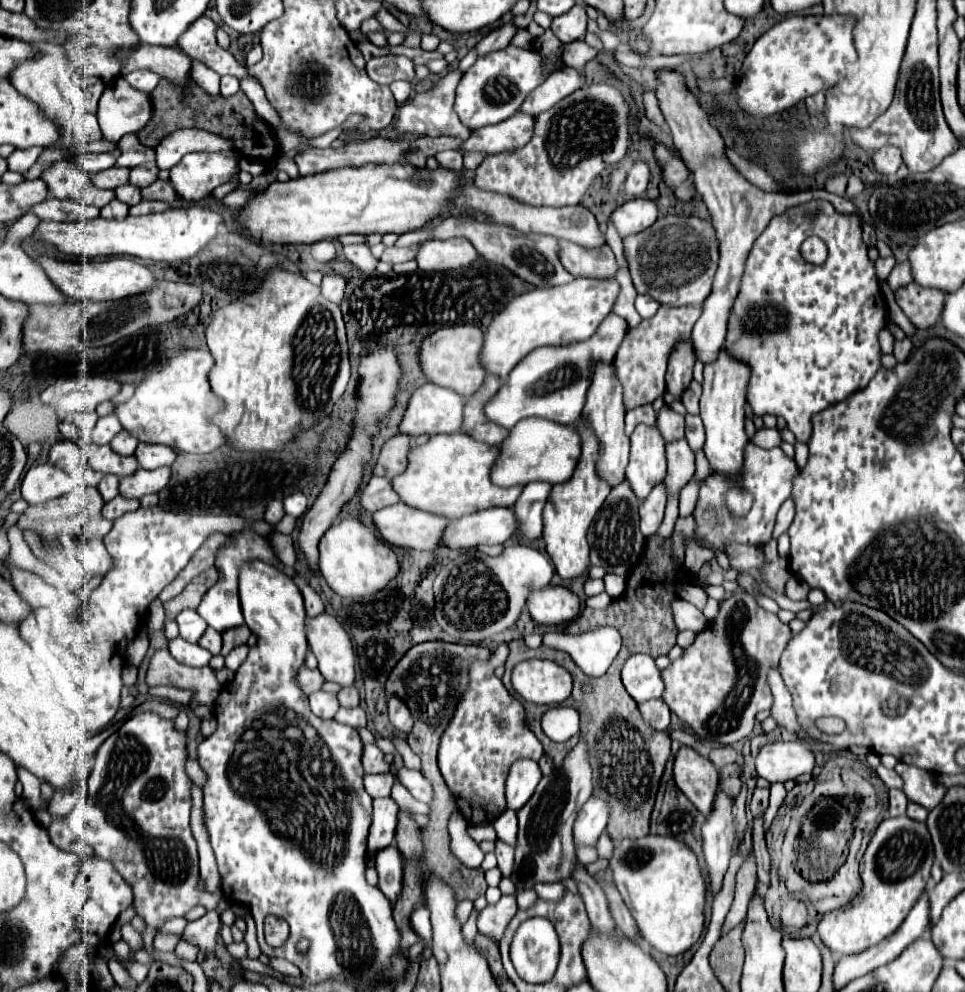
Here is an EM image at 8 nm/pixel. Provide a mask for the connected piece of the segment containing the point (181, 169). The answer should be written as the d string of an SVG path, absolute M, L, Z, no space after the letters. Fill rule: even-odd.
M189 153L185 155L173 169L171 169L171 185L179 199L183 201L201 201L211 195L211 191L231 179L235 173L237 161L231 157L225 157L221 153Z

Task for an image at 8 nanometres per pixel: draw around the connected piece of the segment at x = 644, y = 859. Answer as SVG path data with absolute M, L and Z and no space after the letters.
M647 835L641 839L623 839L615 845L613 855L609 859L609 867L613 871L613 881L623 883L627 891L627 907L637 923L637 931L645 943L655 947L665 955L681 955L689 947L697 943L703 933L705 923L705 881L701 877L701 869L695 853L685 845L671 837Z

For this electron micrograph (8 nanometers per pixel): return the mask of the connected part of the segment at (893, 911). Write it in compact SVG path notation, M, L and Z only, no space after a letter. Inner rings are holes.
M907 815L883 819L861 859L863 889L847 907L827 913L819 921L817 933L821 943L833 953L855 955L883 941L897 931L913 903L921 897L927 879L931 877L931 865L933 845L925 823L913 821Z

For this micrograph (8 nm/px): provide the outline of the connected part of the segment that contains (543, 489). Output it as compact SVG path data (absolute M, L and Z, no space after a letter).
M535 481L525 485L523 495L517 499L517 503L513 505L515 515L517 515L517 523L519 523L519 533L527 539L533 541L537 537L541 537L541 511L543 505L549 499L549 489L553 485L547 481Z

